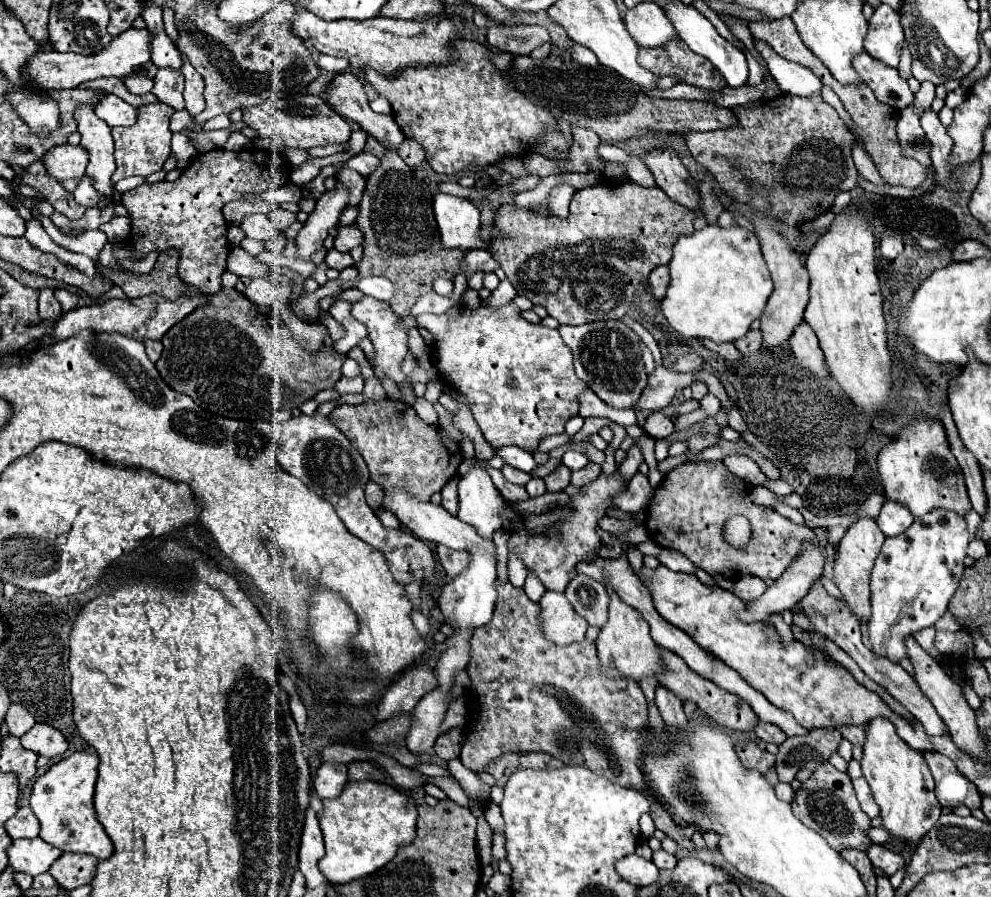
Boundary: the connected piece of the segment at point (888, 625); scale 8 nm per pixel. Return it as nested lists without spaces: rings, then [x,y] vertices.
[[[934,509],[914,519],[904,533],[886,537],[870,575],[872,617],[868,621],[868,635],[876,655],[898,663],[906,657],[904,635],[932,627],[946,613],[964,573],[968,541],[964,517],[948,509]]]

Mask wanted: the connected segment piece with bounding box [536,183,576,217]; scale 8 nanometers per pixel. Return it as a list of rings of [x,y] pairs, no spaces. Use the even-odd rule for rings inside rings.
[[[560,183],[551,190],[548,204],[542,209],[536,209],[540,215],[556,215],[556,217],[568,217],[568,205],[576,189],[570,189],[570,185]]]

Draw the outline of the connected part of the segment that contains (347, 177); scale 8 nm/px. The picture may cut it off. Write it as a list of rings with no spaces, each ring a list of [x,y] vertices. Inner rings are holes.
[[[342,169],[342,171],[338,171],[338,175],[336,175],[336,181],[344,183],[346,187],[350,187],[350,191],[352,191],[350,205],[358,205],[358,203],[360,203],[360,199],[362,199],[364,185],[366,185],[364,177],[362,177],[360,173],[352,171],[352,169]]]

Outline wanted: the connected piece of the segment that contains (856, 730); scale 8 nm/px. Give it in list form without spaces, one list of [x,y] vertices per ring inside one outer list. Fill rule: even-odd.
[[[846,725],[846,727],[840,727],[838,731],[840,731],[842,737],[848,739],[852,745],[862,745],[864,739],[866,739],[866,727],[864,727],[864,725],[858,725],[858,727]]]

